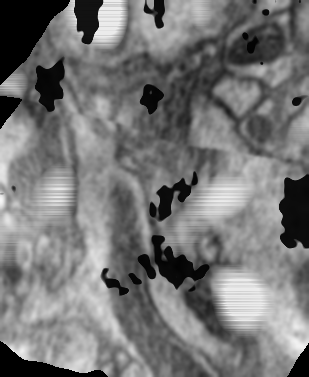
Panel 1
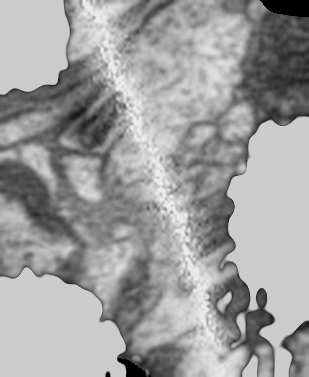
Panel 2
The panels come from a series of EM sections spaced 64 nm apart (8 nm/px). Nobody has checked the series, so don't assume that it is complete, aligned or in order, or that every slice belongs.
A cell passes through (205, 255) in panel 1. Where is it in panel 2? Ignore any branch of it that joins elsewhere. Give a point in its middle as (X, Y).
(199, 135)

